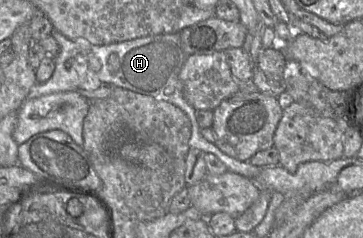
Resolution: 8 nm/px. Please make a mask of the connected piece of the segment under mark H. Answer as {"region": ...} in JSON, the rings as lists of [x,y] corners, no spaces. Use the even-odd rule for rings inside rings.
{"region":[[[179,33],[152,35],[101,46],[91,45],[83,38],[77,38],[75,42],[80,45],[79,55],[76,56],[76,59],[80,62],[79,72],[80,67],[83,67],[83,79],[86,82],[100,80],[103,83],[149,95],[177,106],[190,122],[191,134],[188,143],[190,148],[215,155],[226,165],[229,171],[249,179],[254,179],[260,174],[262,167],[252,165],[249,161],[239,161],[228,156],[219,150],[214,143],[208,142],[200,134],[200,127],[195,114],[196,109],[186,101],[183,93],[183,83],[179,78],[180,70],[188,56],[182,48]],[[85,61],[88,76],[84,76]]]}

